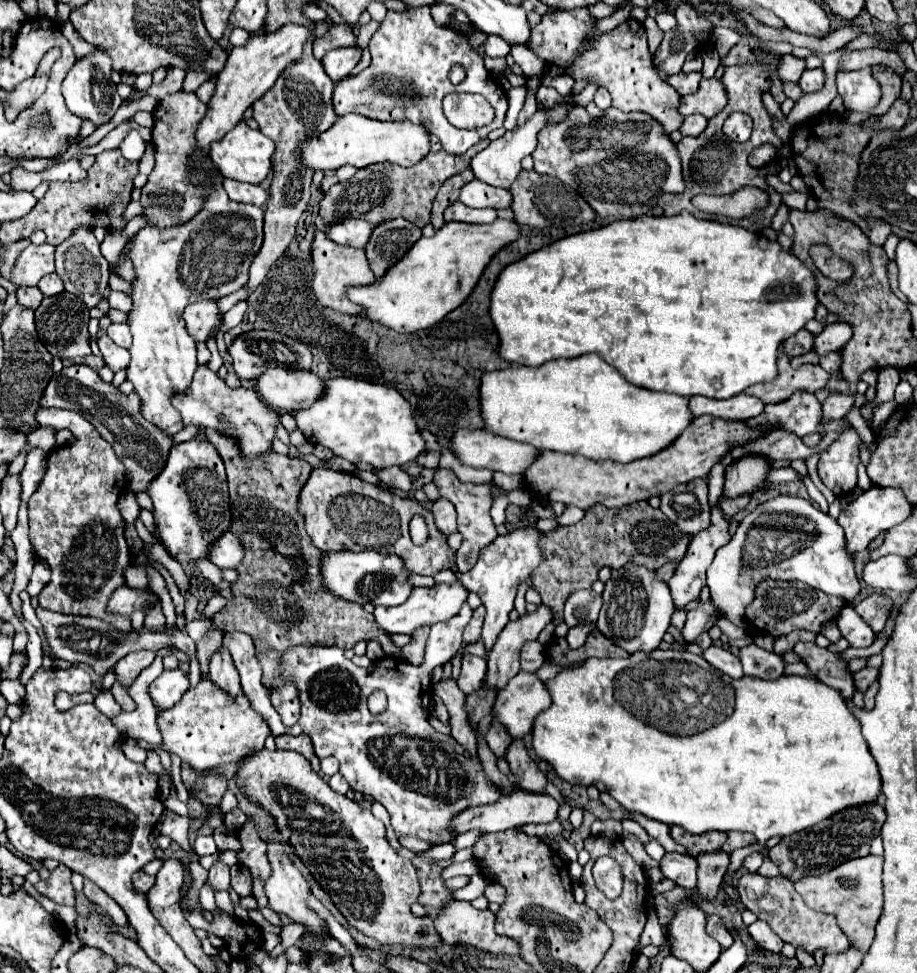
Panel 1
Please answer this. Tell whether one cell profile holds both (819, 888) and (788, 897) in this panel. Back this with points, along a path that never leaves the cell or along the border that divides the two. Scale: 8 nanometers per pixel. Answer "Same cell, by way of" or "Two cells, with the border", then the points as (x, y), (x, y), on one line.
Two cells, with the border (795, 883), (796, 892), (800, 894), (804, 902), (812, 910), (836, 917), (837, 925), (842, 929), (842, 932), (846, 933), (851, 945)

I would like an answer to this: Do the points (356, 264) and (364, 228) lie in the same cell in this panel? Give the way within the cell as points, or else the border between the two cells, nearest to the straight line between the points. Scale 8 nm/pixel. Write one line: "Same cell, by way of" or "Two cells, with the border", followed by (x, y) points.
Two cells, with the border (317, 229), (321, 230), (322, 232), (325, 232), (334, 242), (340, 243), (342, 246), (353, 246), (356, 248), (364, 249)

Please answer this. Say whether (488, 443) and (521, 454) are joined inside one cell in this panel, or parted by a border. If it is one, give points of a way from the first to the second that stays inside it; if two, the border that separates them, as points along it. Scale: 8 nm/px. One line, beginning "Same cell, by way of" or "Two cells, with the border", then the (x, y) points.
Same cell, by way of (505, 448)

